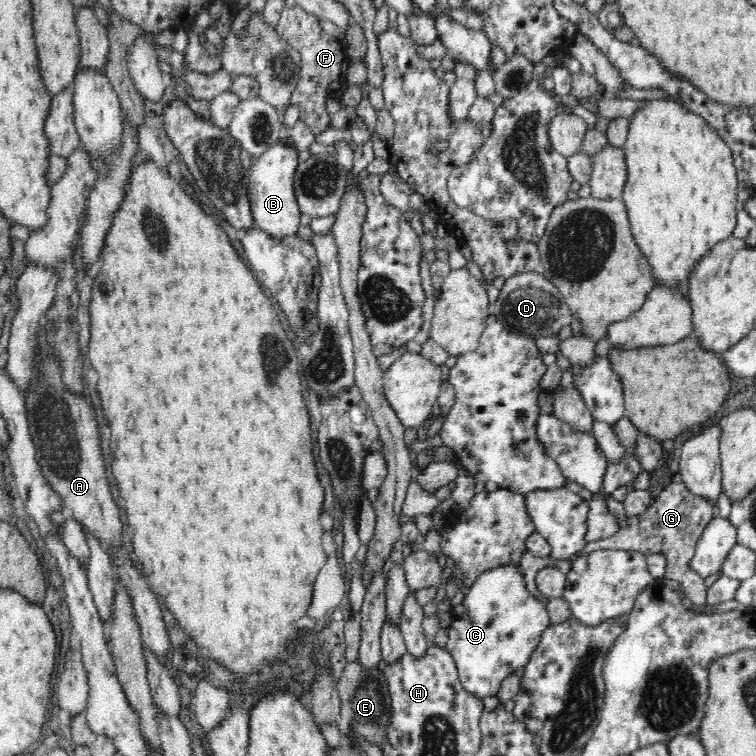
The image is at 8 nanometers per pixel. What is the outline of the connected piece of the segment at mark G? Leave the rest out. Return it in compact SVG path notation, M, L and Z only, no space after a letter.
M672 482L657 496L642 515L628 517L626 526L619 528L613 536L602 540L589 542L584 550L574 554L566 560L573 561L578 555L593 550L633 550L646 556L662 553L666 559L665 577L680 582L685 591L686 598L700 606L707 602L708 588L704 584L704 577L698 575L690 562L694 558L695 547L703 531L710 521L717 515L716 506L709 498L691 494L684 482Z

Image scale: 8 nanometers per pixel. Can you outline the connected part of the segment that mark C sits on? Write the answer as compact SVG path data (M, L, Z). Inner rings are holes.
M517 562L498 565L489 571L482 571L465 595L462 603L454 608L453 621L447 628L448 637L445 648L452 653L464 689L482 699L486 696L496 696L502 681L512 675L520 666L525 666L532 651L538 646L542 631L546 630L546 627L552 622L547 612L546 603L537 601L528 592L524 574Z

